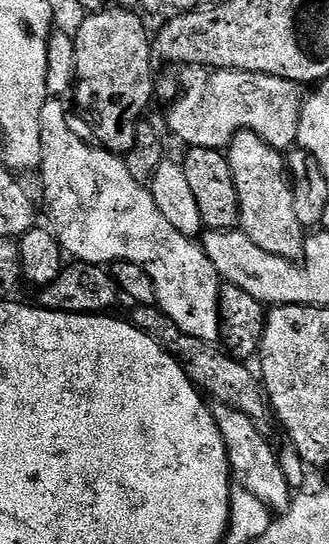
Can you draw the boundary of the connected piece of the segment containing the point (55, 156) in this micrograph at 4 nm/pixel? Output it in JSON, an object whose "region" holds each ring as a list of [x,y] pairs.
{"region":[[[55,100],[48,101],[46,113],[49,117],[41,128],[43,159],[37,174],[43,177],[43,198],[47,201],[47,214],[51,217],[49,226],[59,245],[76,262],[102,267],[116,262],[132,262],[145,268],[153,276],[157,305],[171,317],[173,324],[177,324],[181,332],[197,336],[197,340],[218,343],[221,338],[221,279],[202,245],[196,239],[177,232],[177,228],[173,228],[173,224],[169,224],[169,220],[165,220],[161,214],[161,208],[153,200],[150,189],[144,183],[143,186],[139,183],[142,181],[131,173],[126,161],[98,144],[90,146],[67,123]]]}

